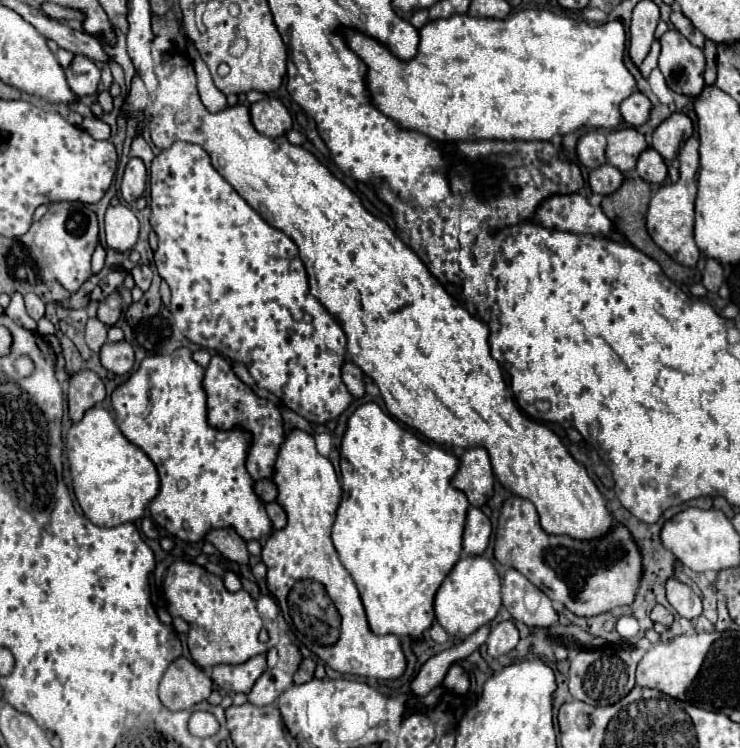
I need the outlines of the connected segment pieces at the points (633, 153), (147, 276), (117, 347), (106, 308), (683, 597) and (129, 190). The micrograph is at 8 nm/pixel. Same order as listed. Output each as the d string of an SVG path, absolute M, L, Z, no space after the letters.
M633 128L613 130L607 134L605 158L607 158L607 164L615 166L623 174L629 174L635 168L637 158L645 148L647 148L647 142L641 132Z
M135 266L135 268L131 270L131 276L133 276L135 284L137 284L143 292L149 290L149 286L151 286L151 268L149 268L149 266Z
M125 340L103 344L99 356L101 356L101 364L115 374L127 374L135 362L133 348Z
M103 300L103 302L99 302L99 312L97 312L97 318L99 318L103 324L113 326L113 324L117 324L119 316L121 316L121 308L111 308L105 300Z
M671 578L667 582L667 600L669 604L679 612L679 616L687 618L687 620L693 620L701 614L701 598L689 588L685 586L683 582Z
M131 158L125 174L123 174L123 182L121 182L121 196L125 202L135 202L137 198L143 196L145 192L145 182L147 182L147 168L139 158Z

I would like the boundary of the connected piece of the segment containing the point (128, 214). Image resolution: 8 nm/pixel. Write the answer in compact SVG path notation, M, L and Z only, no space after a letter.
M122 204L120 215L106 215L105 238L109 248L125 252L137 242L139 222L134 213Z

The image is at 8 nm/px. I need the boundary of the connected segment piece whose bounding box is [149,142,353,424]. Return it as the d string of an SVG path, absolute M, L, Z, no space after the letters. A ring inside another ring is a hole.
M175 142L169 150L163 150L155 156L151 170L149 170L149 188L151 188L151 228L155 230L157 238L159 238L159 248L155 252L155 266L159 270L159 276L169 284L171 288L171 304L169 310L175 318L177 328L197 346L201 348L213 348L217 352L221 352L223 356L227 356L231 362L243 362L247 366L247 370L251 372L253 380L257 382L257 386L273 392L277 398L281 398L285 402L287 408L291 408L293 412L297 412L299 416L307 418L309 422L329 422L333 418L337 418L353 400L353 396L349 394L349 390L345 388L343 380L341 380L341 364L345 360L345 334L341 330L341 326L335 322L335 318L319 304L319 300L311 300L309 294L309 284L307 284L307 272L305 266L299 258L299 250L297 244L283 234L281 230L269 226L237 192L231 184L227 184L227 180L211 166L211 158L209 154L199 146L199 144L189 144L189 142ZM309 314L311 322L305 322L303 316Z

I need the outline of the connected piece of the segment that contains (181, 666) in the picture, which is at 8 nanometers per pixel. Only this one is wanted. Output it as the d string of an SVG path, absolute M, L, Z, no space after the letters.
M177 658L165 672L159 698L169 710L187 710L203 702L213 692L213 682L191 660Z

